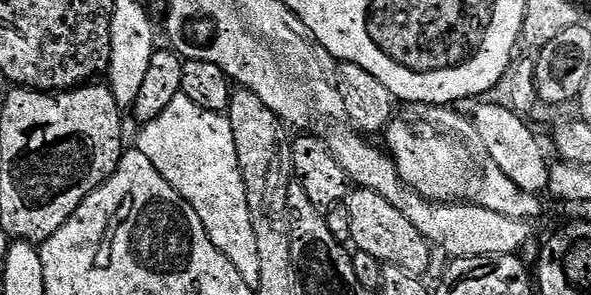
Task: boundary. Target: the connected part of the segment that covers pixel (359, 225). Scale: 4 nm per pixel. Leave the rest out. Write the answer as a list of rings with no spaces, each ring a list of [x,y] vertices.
[[[356,189],[349,194],[346,206],[350,213],[351,246],[356,251],[370,253],[370,257],[378,257],[378,261],[385,265],[398,265],[398,269],[406,269],[406,273],[427,276],[427,271],[432,267],[432,244],[410,225],[410,221],[386,197],[378,197],[378,193]]]

